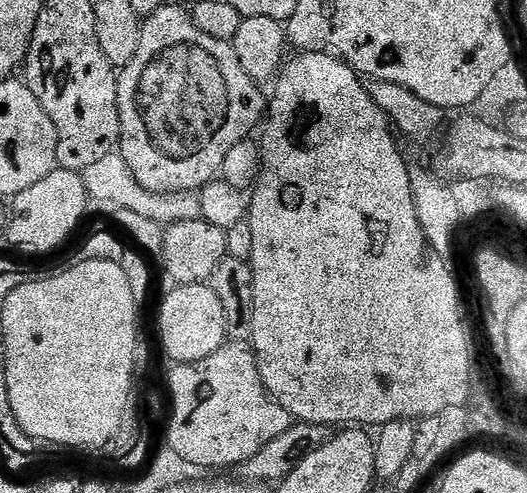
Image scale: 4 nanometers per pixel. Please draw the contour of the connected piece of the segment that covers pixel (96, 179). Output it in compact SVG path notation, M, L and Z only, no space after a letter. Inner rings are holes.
M121 152L109 153L104 155L104 159L92 163L92 167L88 167L84 171L84 180L87 194L93 200L95 197L103 206L108 203L116 203L120 207L128 207L131 211L137 211L139 215L144 215L148 219L152 219L152 223L160 223L163 227L202 220L202 199L197 192L153 193L148 191L136 179L136 175L132 175Z

